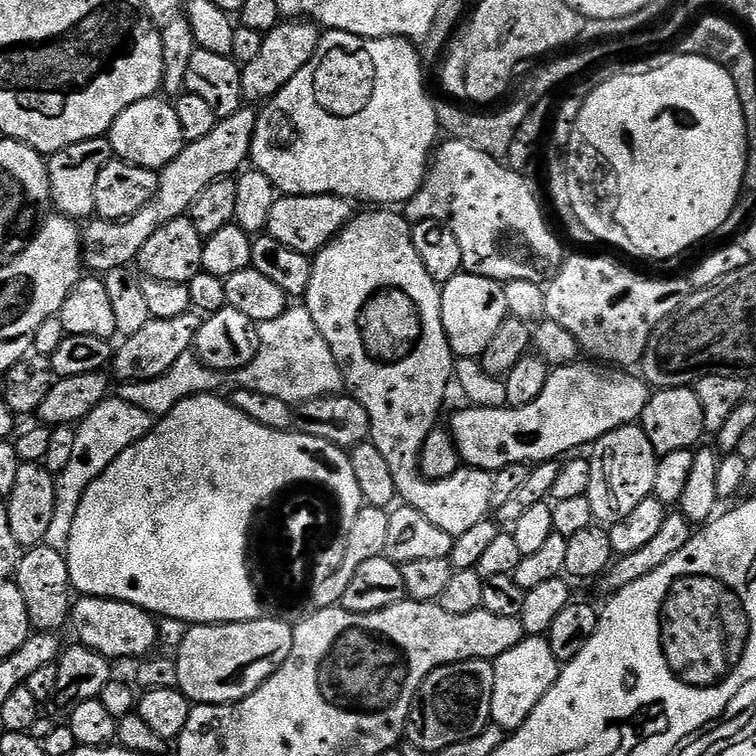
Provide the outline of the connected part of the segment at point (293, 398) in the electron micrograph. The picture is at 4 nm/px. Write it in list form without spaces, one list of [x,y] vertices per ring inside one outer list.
[[[289,306],[278,318],[259,324],[256,333],[260,345],[256,356],[234,376],[239,387],[270,394],[270,398],[282,398],[282,402],[293,406],[345,391],[344,371],[338,366],[326,338],[322,338],[318,326],[314,326],[307,307],[299,307]]]

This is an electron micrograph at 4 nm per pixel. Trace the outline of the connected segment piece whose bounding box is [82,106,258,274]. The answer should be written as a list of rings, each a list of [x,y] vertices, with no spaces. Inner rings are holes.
[[[242,106],[237,112],[230,114],[230,118],[217,120],[214,130],[210,130],[206,138],[185,143],[178,158],[159,169],[160,181],[154,198],[149,198],[145,204],[139,205],[135,211],[119,220],[96,218],[85,223],[82,228],[83,267],[92,274],[129,267],[139,257],[142,246],[146,246],[146,238],[162,230],[166,222],[174,222],[174,218],[187,216],[198,194],[202,194],[202,190],[206,190],[210,182],[235,177],[249,163],[252,155],[257,115],[255,107]]]

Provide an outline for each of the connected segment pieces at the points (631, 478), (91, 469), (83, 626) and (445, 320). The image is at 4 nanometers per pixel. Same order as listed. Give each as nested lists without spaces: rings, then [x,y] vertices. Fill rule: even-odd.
[[[639,423],[615,428],[610,434],[601,436],[591,445],[590,452],[588,501],[593,517],[601,525],[611,526],[626,518],[626,514],[630,514],[638,502],[652,495],[658,457],[654,446],[650,446],[650,438],[646,438]]]
[[[115,398],[102,401],[85,420],[75,425],[74,451],[66,470],[56,476],[56,497],[54,498],[54,518],[50,522],[50,530],[46,530],[44,543],[54,550],[64,552],[68,547],[70,530],[74,530],[74,514],[78,514],[78,506],[82,502],[82,494],[100,475],[108,469],[134,442],[138,442],[154,427],[154,418],[146,410],[138,406],[130,406],[130,402],[122,402]]]
[[[80,596],[73,603],[70,617],[70,628],[76,631],[75,639],[84,647],[102,654],[113,662],[136,659],[139,661],[147,657],[153,651],[151,648],[155,646],[156,639],[160,636],[160,628],[156,624],[159,624],[157,617],[152,613],[130,602],[101,596]]]
[[[461,271],[450,282],[442,286],[442,326],[446,330],[446,338],[452,347],[453,357],[472,356],[479,358],[490,346],[494,334],[498,334],[498,326],[509,317],[506,310],[506,294],[504,284],[478,274]]]

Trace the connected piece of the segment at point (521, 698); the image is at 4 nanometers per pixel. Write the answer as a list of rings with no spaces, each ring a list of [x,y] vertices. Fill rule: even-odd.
[[[525,636],[506,654],[497,656],[492,661],[494,666],[494,694],[490,698],[491,723],[503,728],[511,734],[530,718],[534,706],[546,698],[550,686],[558,682],[562,662],[554,658],[554,650],[550,650],[550,642],[544,636]]]

